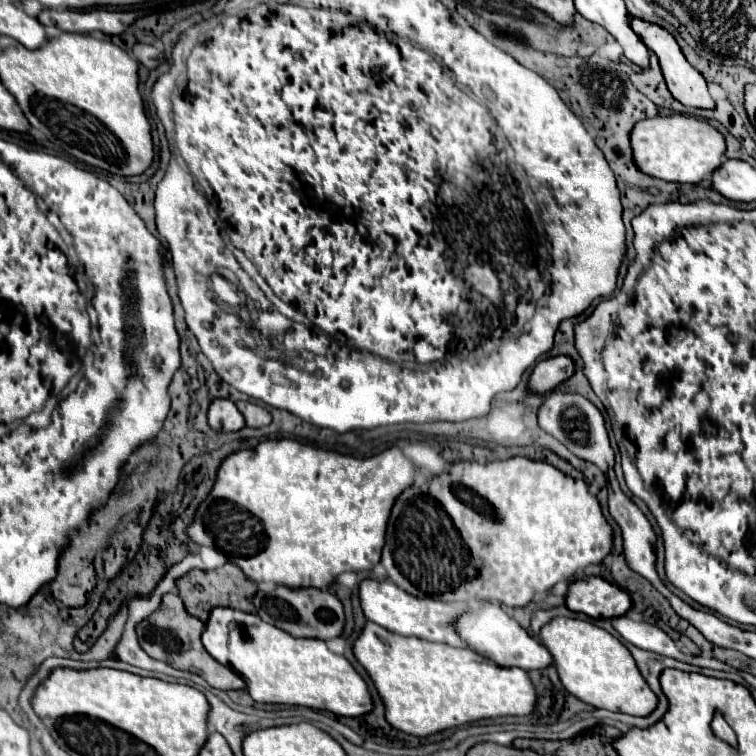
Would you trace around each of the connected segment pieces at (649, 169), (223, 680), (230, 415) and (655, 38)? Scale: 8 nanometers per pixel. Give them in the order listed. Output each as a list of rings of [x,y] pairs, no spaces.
[[[670,114],[640,120],[630,134],[630,146],[634,164],[640,172],[658,180],[680,184],[698,184],[704,178],[708,178],[722,164],[726,152],[724,138],[718,130],[714,130],[708,122],[686,114]]]
[[[166,594],[162,598],[162,606],[158,608],[158,612],[154,612],[146,620],[142,620],[138,624],[138,628],[136,628],[136,632],[138,632],[140,646],[154,660],[168,662],[170,666],[174,666],[178,670],[186,670],[186,672],[198,674],[212,688],[218,688],[218,690],[240,690],[240,688],[246,688],[244,680],[238,674],[234,674],[230,668],[218,664],[212,656],[208,656],[208,652],[204,650],[204,646],[200,642],[200,636],[204,632],[204,622],[200,622],[198,618],[194,618],[194,616],[190,616],[186,612],[184,602],[182,602],[182,598],[178,594]]]
[[[214,400],[208,410],[210,428],[216,432],[236,432],[244,428],[244,416],[230,400]]]
[[[634,18],[630,24],[632,24],[634,32],[638,32],[638,36],[642,36],[644,44],[646,44],[652,52],[656,52],[656,56],[658,56],[658,60],[660,60],[660,68],[662,68],[662,72],[664,72],[664,78],[666,78],[666,84],[668,84],[668,90],[672,92],[672,96],[674,96],[680,104],[684,104],[684,106],[702,108],[702,110],[714,110],[716,104],[714,104],[714,100],[712,100],[710,94],[708,94],[708,86],[706,86],[704,76],[688,64],[688,60],[686,60],[684,54],[680,52],[680,46],[676,44],[674,36],[672,36],[670,32],[666,32],[664,28],[656,26],[656,24],[648,24],[648,22],[640,20],[640,18]]]

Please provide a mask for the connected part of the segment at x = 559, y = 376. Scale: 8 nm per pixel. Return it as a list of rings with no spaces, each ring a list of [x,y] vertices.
[[[568,356],[546,358],[536,364],[530,376],[530,392],[536,392],[536,394],[552,392],[558,384],[568,380],[574,374],[574,370],[576,370],[574,360]]]

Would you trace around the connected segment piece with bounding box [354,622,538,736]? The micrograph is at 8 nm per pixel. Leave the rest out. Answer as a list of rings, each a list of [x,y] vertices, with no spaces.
[[[368,622],[354,644],[354,654],[386,704],[386,720],[412,736],[430,736],[486,718],[528,716],[536,710],[538,698],[526,670],[502,668],[474,650],[394,636]]]

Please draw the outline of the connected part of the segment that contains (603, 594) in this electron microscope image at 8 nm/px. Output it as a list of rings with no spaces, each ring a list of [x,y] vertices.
[[[592,576],[586,580],[576,580],[570,584],[566,606],[574,612],[582,612],[594,620],[598,618],[618,618],[632,608],[632,598],[626,590],[616,584]]]

